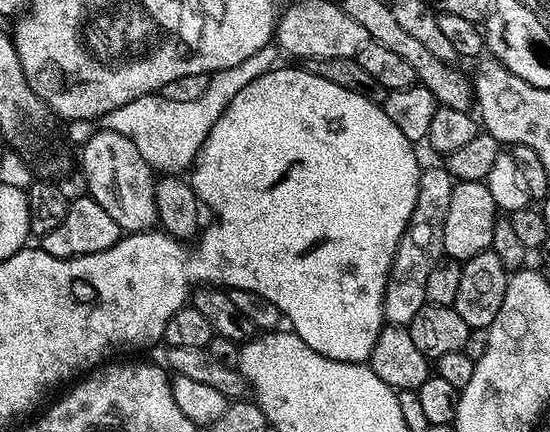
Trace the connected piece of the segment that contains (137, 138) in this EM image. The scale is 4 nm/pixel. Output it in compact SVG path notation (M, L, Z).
M269 46L246 58L246 62L238 62L238 66L211 73L206 90L194 98L194 102L170 102L163 94L134 98L134 102L126 102L126 106L118 106L118 110L110 110L101 117L101 127L114 134L122 134L122 138L130 138L130 142L138 146L138 154L157 173L187 173L196 163L196 156L204 147L210 130L214 130L214 122L222 118L226 106L230 106L234 97L245 86L250 86L254 78L262 78L262 74L277 67L276 56L277 49Z

